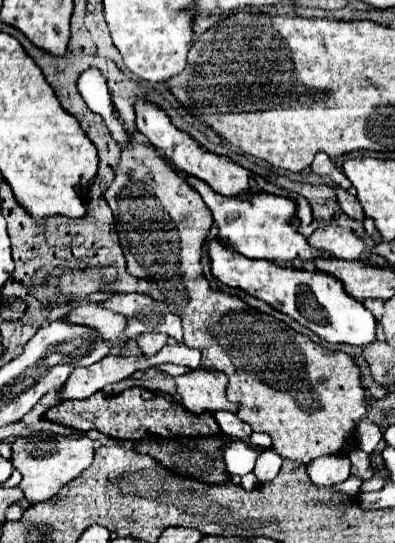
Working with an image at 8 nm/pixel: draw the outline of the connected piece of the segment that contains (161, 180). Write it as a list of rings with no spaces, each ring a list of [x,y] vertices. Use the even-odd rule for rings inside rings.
[[[132,139],[132,143],[122,149],[116,177],[104,197],[116,219],[128,273],[146,279],[150,289],[148,295],[164,301],[172,313],[182,317],[184,345],[200,349],[200,367],[228,375],[228,399],[240,405],[236,415],[254,431],[268,433],[272,437],[272,449],[282,459],[288,457],[300,465],[306,465],[322,455],[346,453],[346,443],[354,441],[354,429],[368,411],[358,365],[350,355],[324,349],[308,335],[290,329],[284,321],[260,311],[254,313],[254,309],[250,309],[238,295],[216,293],[210,289],[208,279],[202,273],[200,257],[204,239],[214,219],[200,193],[178,177],[176,171],[154,153],[152,147]]]

